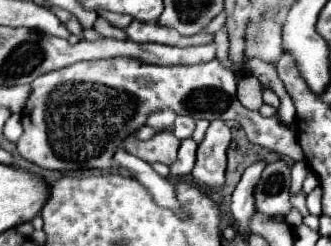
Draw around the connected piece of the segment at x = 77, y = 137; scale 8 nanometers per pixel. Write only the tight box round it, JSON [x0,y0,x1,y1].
[16,58,304,170]

